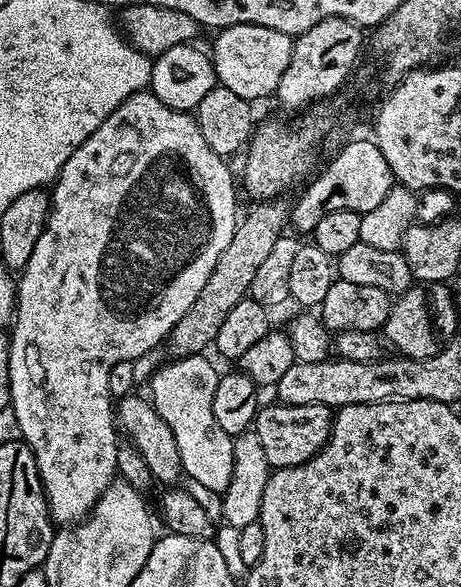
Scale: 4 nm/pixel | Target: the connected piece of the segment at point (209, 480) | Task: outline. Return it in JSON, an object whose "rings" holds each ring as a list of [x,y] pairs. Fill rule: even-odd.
{"rings":[[[204,353],[192,354],[186,358],[169,360],[153,374],[149,382],[148,397],[153,403],[155,412],[167,420],[167,428],[171,428],[177,437],[181,468],[188,480],[197,480],[212,492],[224,495],[231,484],[231,476],[235,468],[234,435],[223,432],[215,420],[213,397],[217,387],[219,370],[205,359]]]}

